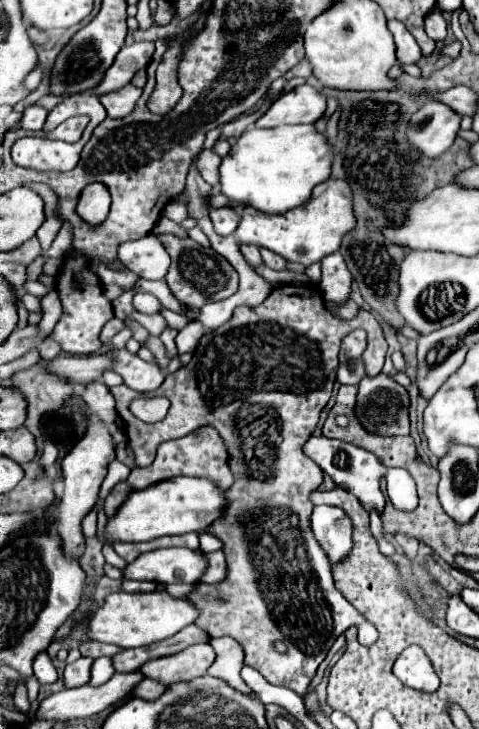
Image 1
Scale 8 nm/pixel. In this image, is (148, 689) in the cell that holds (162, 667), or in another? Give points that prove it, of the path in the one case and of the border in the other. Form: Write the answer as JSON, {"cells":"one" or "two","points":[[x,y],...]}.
{"cells":"two","points":[[146,678],[152,678],[153,680],[163,683],[165,684],[165,686],[168,687]]}

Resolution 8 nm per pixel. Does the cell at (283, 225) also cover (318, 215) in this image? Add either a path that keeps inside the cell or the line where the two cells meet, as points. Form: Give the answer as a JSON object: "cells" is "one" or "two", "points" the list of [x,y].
{"cells":"one","points":[[304,227]]}

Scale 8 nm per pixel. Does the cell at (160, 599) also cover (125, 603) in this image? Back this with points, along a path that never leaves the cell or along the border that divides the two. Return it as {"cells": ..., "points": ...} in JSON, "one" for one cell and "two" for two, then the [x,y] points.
{"cells":"one","points":[[144,615]]}

